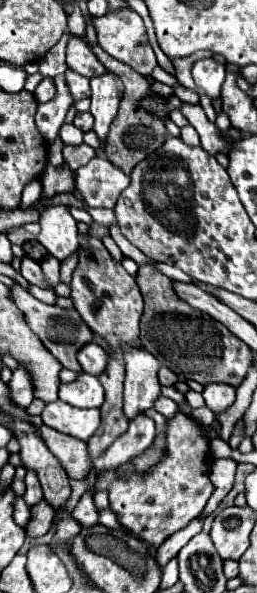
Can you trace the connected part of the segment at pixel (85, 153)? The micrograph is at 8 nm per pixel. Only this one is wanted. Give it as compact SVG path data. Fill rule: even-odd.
M81 143L79 147L69 147L69 145L63 147L63 159L69 163L69 167L73 171L77 171L77 167L89 163L93 157L97 157L95 149L89 147L89 145L85 145L85 143Z

